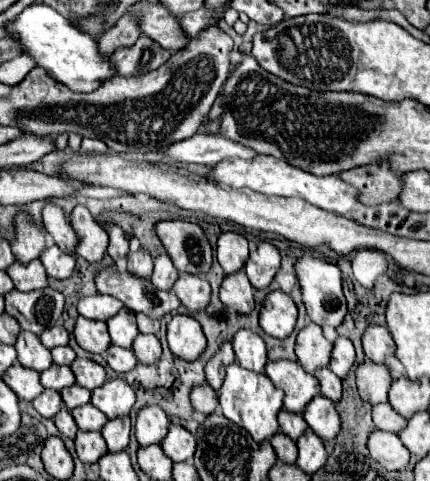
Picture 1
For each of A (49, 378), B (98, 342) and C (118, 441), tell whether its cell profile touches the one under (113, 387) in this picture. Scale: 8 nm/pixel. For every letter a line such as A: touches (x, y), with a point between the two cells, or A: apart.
A: apart
B: apart
C: touches (119, 416)

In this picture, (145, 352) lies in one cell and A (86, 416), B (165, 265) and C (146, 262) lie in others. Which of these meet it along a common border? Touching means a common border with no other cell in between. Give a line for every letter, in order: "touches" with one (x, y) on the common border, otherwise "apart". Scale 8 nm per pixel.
A: apart
B: apart
C: apart

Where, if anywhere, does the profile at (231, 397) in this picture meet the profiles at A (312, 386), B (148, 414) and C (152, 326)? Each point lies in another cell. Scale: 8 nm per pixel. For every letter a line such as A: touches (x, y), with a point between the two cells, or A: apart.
A: touches (276, 387)
B: apart
C: apart

